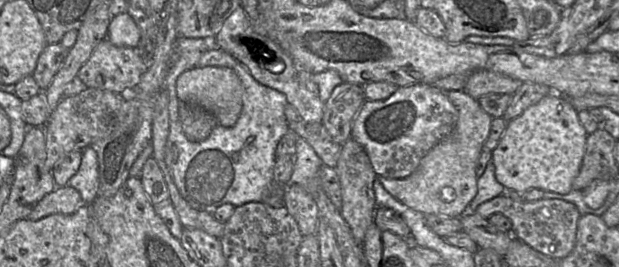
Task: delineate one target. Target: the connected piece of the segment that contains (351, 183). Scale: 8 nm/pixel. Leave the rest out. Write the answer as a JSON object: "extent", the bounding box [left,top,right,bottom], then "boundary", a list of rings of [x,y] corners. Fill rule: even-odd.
{"extent":[334,138,377,244],"boundary":[[[349,138],[342,144],[334,169],[339,177],[342,195],[339,212],[350,228],[354,239],[359,244],[362,244],[367,229],[373,224],[374,212],[377,207],[373,191],[373,182],[376,178],[376,173],[364,148],[352,138]]]}

